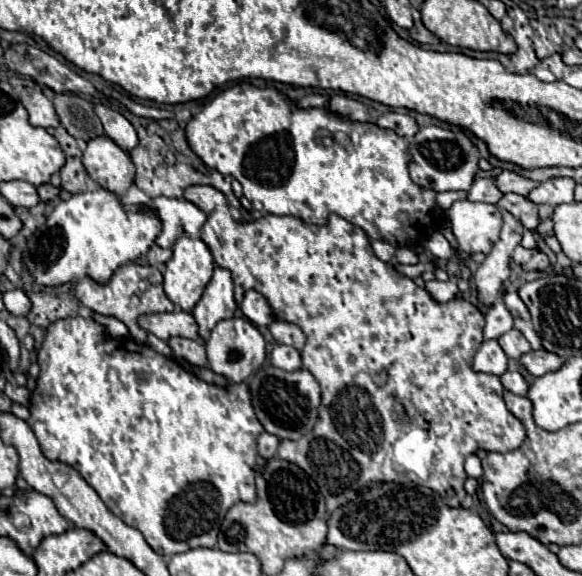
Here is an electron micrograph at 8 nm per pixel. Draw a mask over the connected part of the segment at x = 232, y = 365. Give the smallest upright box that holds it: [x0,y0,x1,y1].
[203,318,265,382]

